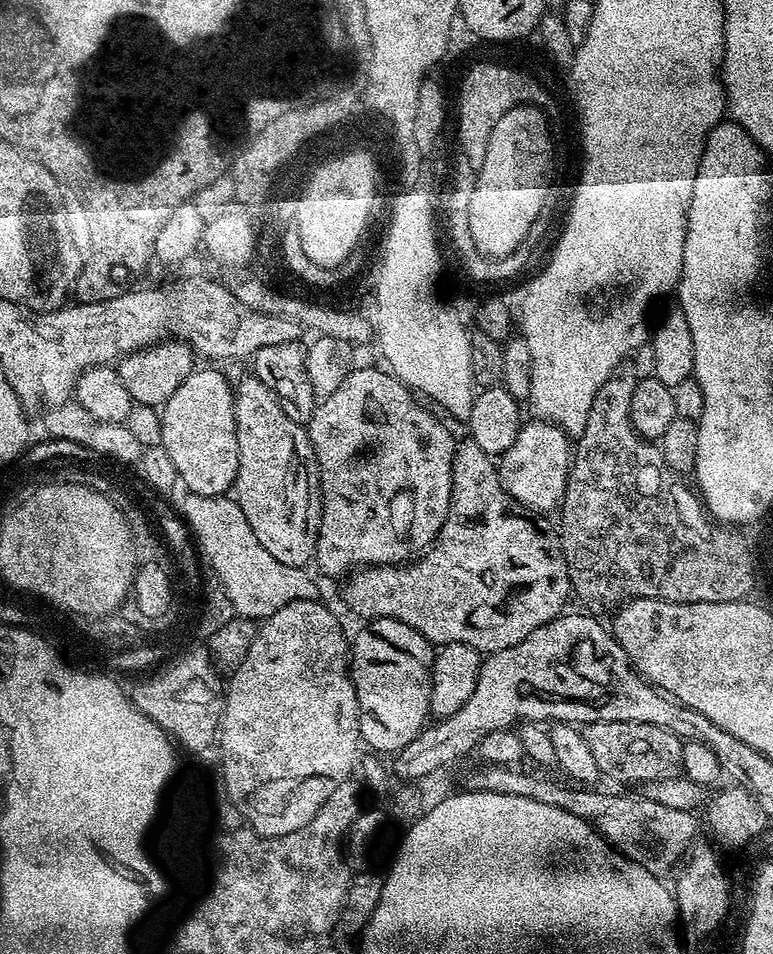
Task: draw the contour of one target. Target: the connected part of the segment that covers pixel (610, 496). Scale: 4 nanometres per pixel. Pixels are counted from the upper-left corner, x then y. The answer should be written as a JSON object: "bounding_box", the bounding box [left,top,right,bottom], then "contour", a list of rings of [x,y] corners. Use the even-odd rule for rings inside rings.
{"bounding_box":[558,362,752,606],"contour":[[[625,362],[602,382],[602,390],[594,394],[594,402],[590,406],[590,414],[586,418],[586,430],[575,441],[572,463],[567,469],[568,481],[562,487],[562,499],[558,509],[560,516],[560,550],[564,554],[564,565],[568,568],[568,577],[572,583],[572,592],[584,604],[612,604],[619,606],[629,600],[638,598],[654,598],[670,602],[734,602],[747,595],[751,589],[748,580],[752,580],[752,572],[748,572],[748,560],[744,560],[744,544],[740,544],[738,531],[728,526],[717,526],[710,519],[699,495],[687,483],[676,484],[681,473],[670,470],[666,466],[666,458],[662,458],[659,447],[639,436],[632,424],[632,399],[638,383],[635,370],[631,363]]]}

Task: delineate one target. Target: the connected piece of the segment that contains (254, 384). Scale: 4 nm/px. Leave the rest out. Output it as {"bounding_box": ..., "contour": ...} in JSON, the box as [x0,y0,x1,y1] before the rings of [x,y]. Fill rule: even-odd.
{"bounding_box":[234,374,324,568],"contour":[[[255,374],[242,377],[240,385],[238,383],[235,385],[234,395],[236,397],[234,402],[234,422],[236,423],[236,433],[238,434],[238,474],[234,485],[236,505],[240,507],[242,514],[246,514],[246,522],[250,522],[250,530],[254,530],[254,535],[258,538],[258,542],[262,542],[262,546],[266,546],[266,550],[270,550],[270,554],[274,554],[274,558],[278,558],[278,562],[286,562],[286,566],[304,568],[313,563],[316,555],[316,543],[320,533],[320,519],[322,518],[322,506],[324,505],[324,498],[320,495],[320,467],[316,461],[314,446],[308,437],[308,429],[305,425],[294,422],[294,418],[290,418],[286,414],[286,410],[282,410],[280,399],[272,393],[270,386],[266,386],[266,382],[259,380]]]}

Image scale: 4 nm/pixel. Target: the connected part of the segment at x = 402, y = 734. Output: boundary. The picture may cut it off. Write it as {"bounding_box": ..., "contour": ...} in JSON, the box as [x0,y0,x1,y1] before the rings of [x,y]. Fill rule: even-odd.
{"bounding_box":[350,618,433,754],"contour":[[[394,618],[373,620],[363,625],[364,629],[357,634],[356,640],[350,644],[350,671],[352,685],[356,688],[358,710],[360,711],[360,739],[368,744],[373,753],[395,754],[400,752],[429,723],[430,720],[430,690],[432,689],[432,658],[433,645],[428,643],[426,637],[418,634],[406,622],[398,622]]]}

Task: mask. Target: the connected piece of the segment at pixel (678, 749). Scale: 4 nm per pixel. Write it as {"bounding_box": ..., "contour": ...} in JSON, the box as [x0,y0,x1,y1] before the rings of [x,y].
{"bounding_box":[584,722,682,780],"contour":[[[602,722],[589,724],[584,732],[586,746],[594,754],[600,774],[612,780],[661,780],[681,775],[682,741],[658,726],[646,722]]]}

